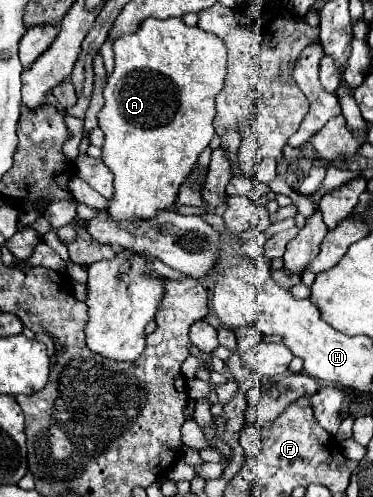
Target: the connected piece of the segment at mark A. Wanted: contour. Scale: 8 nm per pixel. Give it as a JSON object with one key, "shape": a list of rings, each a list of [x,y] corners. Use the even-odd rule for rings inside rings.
{"shape":[[[147,18],[133,34],[119,36],[113,52],[115,68],[107,78],[105,106],[97,116],[99,128],[105,132],[103,162],[115,176],[115,196],[107,210],[119,222],[153,218],[157,210],[175,204],[179,186],[215,136],[215,98],[225,86],[227,46],[219,36],[199,30],[199,26],[187,26],[183,18]]]}

